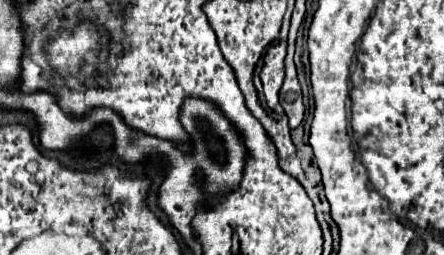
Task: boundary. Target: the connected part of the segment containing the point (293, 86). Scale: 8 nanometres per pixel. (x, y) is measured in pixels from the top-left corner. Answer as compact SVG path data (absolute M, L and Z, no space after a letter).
M290 47L290 53L286 54L286 79L280 89L280 105L284 107L290 119L290 129L296 129L304 117L304 103L302 103L302 89L296 77L296 67L292 57L294 57L294 49Z

